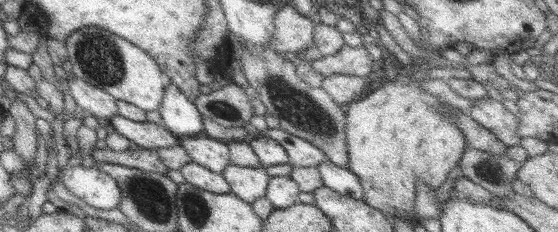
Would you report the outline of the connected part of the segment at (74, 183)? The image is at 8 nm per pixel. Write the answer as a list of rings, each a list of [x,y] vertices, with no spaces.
[[[63,165],[60,170],[63,187],[76,198],[98,210],[111,210],[119,207],[122,191],[110,175],[95,165]]]

